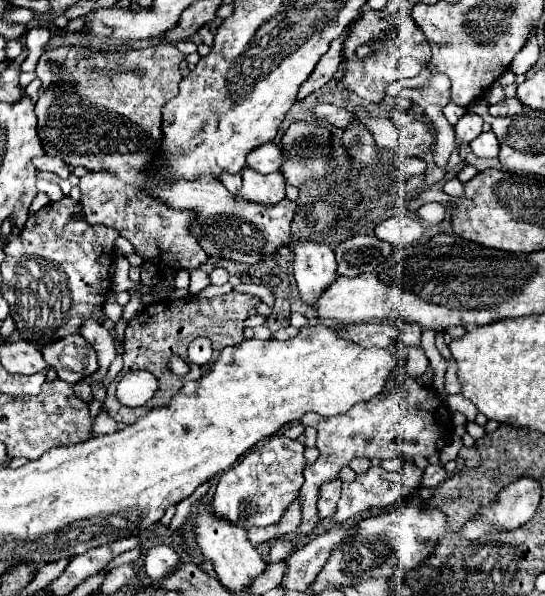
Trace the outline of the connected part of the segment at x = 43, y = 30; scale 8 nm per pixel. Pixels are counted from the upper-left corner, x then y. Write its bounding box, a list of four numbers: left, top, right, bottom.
[21,25,50,70]

